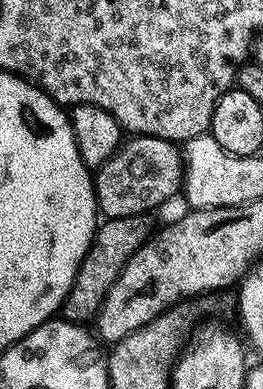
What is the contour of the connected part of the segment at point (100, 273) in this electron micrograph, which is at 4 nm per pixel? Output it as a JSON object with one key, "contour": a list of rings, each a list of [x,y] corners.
{"contour":[[[131,215],[117,219],[104,219],[97,226],[90,249],[84,260],[80,262],[80,268],[74,277],[74,285],[70,285],[70,293],[64,298],[63,318],[69,319],[71,323],[84,325],[100,311],[110,285],[114,285],[118,273],[126,265],[128,258],[142,244],[147,243],[153,234],[154,226],[152,227],[150,220],[148,215]]]}

